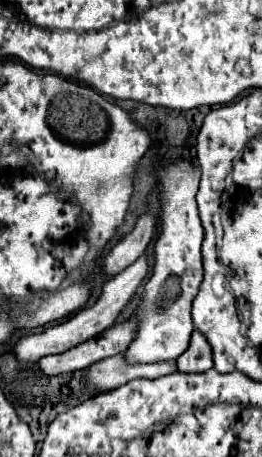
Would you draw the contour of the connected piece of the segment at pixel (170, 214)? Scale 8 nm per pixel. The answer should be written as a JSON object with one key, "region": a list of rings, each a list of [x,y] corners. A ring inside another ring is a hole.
{"region":[[[184,161],[158,173],[162,199],[162,231],[154,245],[156,261],[152,277],[148,279],[142,303],[136,309],[136,315],[140,319],[138,337],[132,341],[130,351],[124,355],[126,361],[130,363],[174,361],[186,351],[190,333],[194,331],[190,309],[202,283],[200,243],[204,237],[204,229],[194,199],[198,191],[198,175],[200,171]]]}

